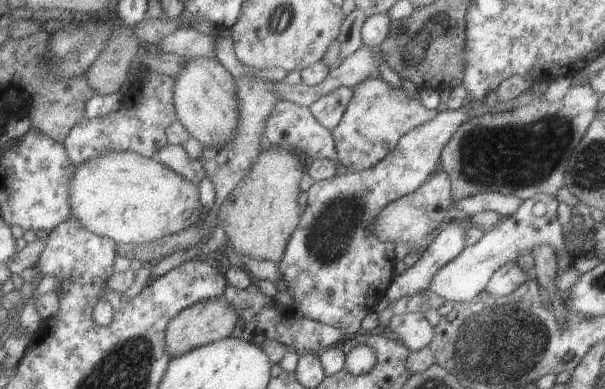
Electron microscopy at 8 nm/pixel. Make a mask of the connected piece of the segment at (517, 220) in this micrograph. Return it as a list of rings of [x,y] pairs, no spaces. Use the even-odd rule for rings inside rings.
[[[536,193],[529,199],[523,200],[512,216],[504,218],[504,222],[489,232],[484,232],[474,245],[464,246],[452,260],[435,272],[429,289],[445,299],[447,303],[468,302],[479,292],[485,290],[491,274],[498,270],[499,266],[506,261],[514,261],[520,253],[530,252],[533,246],[541,244],[554,247],[556,251],[565,248],[562,235],[563,226],[556,218],[558,203],[554,195],[544,193]]]

